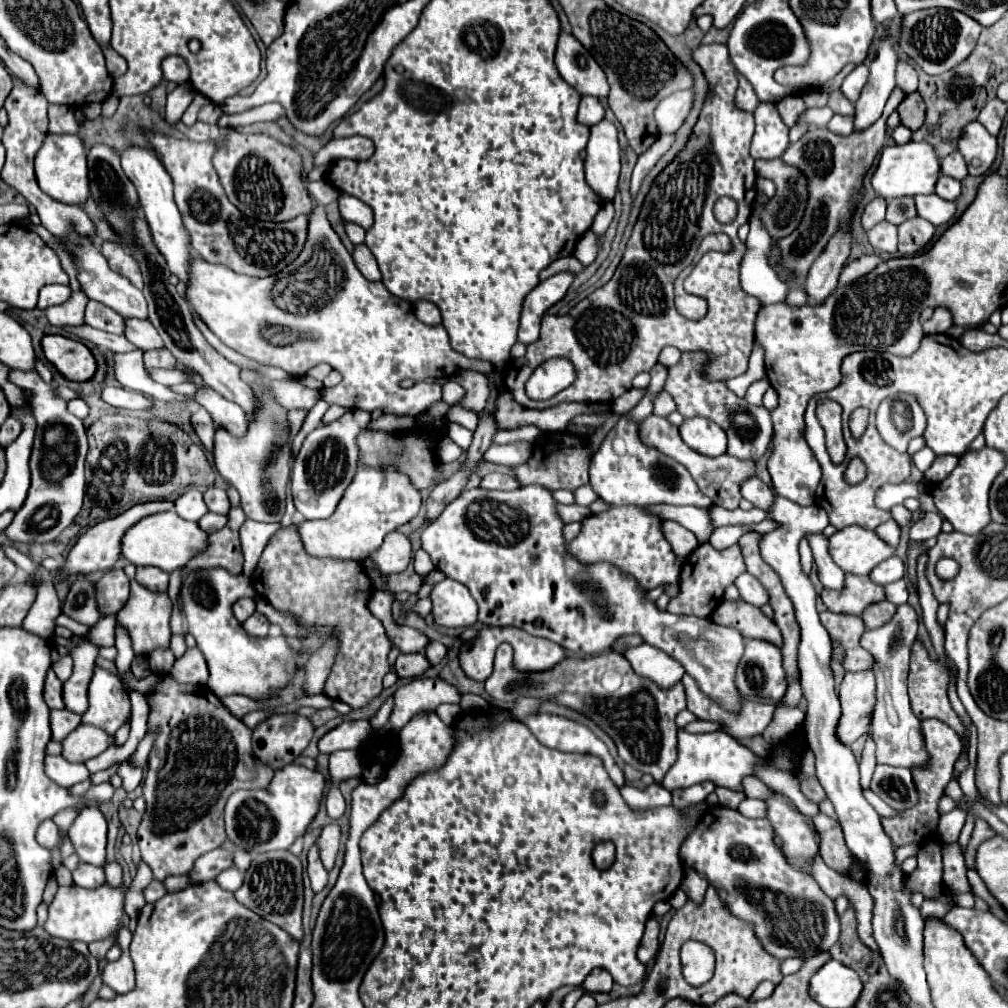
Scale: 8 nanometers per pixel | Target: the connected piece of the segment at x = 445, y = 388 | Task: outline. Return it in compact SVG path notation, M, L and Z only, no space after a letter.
M446 381L442 385L442 399L448 403L448 405L456 405L464 397L465 392L460 392L460 385L456 381Z

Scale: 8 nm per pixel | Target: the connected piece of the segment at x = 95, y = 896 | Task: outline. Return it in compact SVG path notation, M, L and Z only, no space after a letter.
M108 883L100 885L98 889L82 889L78 885L60 887L54 901L50 903L48 919L44 923L46 933L60 939L80 939L86 943L102 941L110 937L118 937L118 931L124 923L124 887L110 887Z

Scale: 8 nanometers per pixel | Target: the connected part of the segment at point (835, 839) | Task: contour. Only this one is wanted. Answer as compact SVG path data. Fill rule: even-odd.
M818 813L812 817L812 823L820 835L820 857L826 861L826 865L830 865L830 869L848 875L850 869L858 865L860 871L866 873L866 865L862 865L862 861L858 861L846 847L842 827L836 819Z

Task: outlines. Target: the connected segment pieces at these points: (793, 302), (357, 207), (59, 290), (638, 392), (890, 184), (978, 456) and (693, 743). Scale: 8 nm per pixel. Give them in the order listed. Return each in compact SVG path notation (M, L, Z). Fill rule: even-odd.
M791 289L786 297L786 305L791 307L799 307L805 305L808 300L808 295L803 289Z
M339 191L339 193L338 207L340 207L340 215L346 217L346 221L352 221L352 223L358 223L364 229L370 229L374 225L372 209L366 203L352 197L352 195L346 195L342 191Z
M46 285L40 289L40 297L38 297L38 309L44 311L52 305L60 305L70 297L70 287L66 285Z
M632 388L612 402L612 411L617 415L625 415L632 410L646 393L646 389Z
M908 141L904 145L884 147L880 153L878 167L872 175L872 187L878 197L894 199L894 197L914 197L934 193L934 185L940 177L940 159L934 155L928 143Z
M984 447L974 453L966 453L960 457L956 469L940 483L936 483L930 491L936 509L952 523L952 527L960 533L974 535L990 523L990 509L988 509L988 489L994 477L1002 471L1004 457L1000 451Z
M684 729L678 731L678 761L674 767L666 773L662 787L668 791L690 787L702 781L714 781L720 787L742 791L742 777L752 775L752 767L760 761L758 755L754 755L750 749L740 745L736 739L726 735L724 731L714 733L686 733Z

